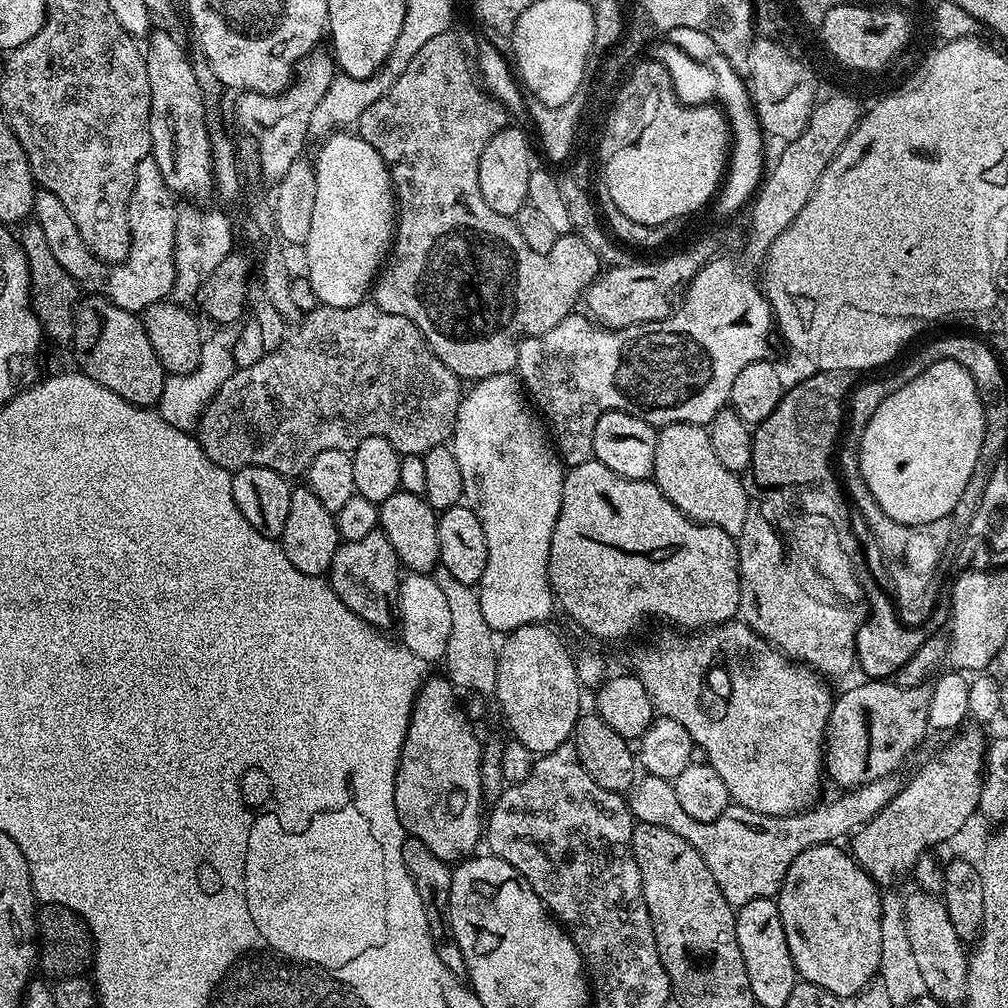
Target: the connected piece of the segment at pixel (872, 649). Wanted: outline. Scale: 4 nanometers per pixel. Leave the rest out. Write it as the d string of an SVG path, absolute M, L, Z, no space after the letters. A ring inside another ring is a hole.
M872 578L863 581L862 591L868 595L868 617L863 617L856 634L856 664L867 679L887 681L902 666L913 663L921 655L925 629L900 620L897 607L889 595Z

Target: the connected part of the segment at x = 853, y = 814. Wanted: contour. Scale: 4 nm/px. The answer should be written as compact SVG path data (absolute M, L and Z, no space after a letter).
M650 775L637 779L627 801L633 817L639 823L662 826L666 830L674 830L674 834L678 834L678 838L686 838L686 842L690 842L690 846L694 846L694 850L698 850L698 854L702 854L702 862L706 862L706 866L710 866L710 874L714 874L714 882L718 882L718 886L722 890L722 898L726 898L726 902L730 902L733 909L738 910L746 902L775 897L786 878L786 870L790 870L794 858L798 858L798 854L802 854L802 850L810 850L819 844L836 844L843 836L845 838L851 837L859 832L864 825L870 823L900 793L901 785L896 784L896 779L895 775L883 776L869 784L862 784L859 788L845 791L840 794L837 800L832 800L829 804L820 802L791 816L767 816L766 814L758 814L754 810L746 810L741 804L729 803L728 808L722 810L722 814L718 814L718 818L714 818L714 822L698 822L694 818L690 818L690 814L686 814L686 810L682 810L673 781Z

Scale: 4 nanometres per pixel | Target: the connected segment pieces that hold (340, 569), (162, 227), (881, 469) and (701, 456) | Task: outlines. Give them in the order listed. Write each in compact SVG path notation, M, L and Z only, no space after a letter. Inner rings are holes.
M377 530L358 538L358 542L343 542L334 554L334 562L329 566L326 579L334 594L346 602L358 618L378 629L388 630L397 615L399 588L402 579L402 565L394 554L394 546Z
M149 154L146 159L138 164L134 194L130 198L130 238L132 245L128 251L128 257L121 264L106 264L88 249L86 242L82 242L82 238L78 234L78 226L74 226L74 218L70 218L70 214L66 214L66 206L62 206L62 202L58 202L58 198L54 198L54 194L43 190L37 191L32 207L32 216L35 224L42 226L42 234L46 234L46 243L50 245L50 251L54 253L54 258L58 258L62 270L66 270L66 274L70 274L70 278L74 278L77 285L85 293L93 296L105 296L110 302L114 302L114 306L118 306L122 310L142 314L150 306L154 306L154 302L169 299L176 287L174 246L176 245L177 211L177 197L170 190L170 186L166 186L166 178L162 178L162 170L158 170L158 162Z
M953 360L932 361L913 380L906 382L906 386L894 390L894 394L874 410L874 418L870 418L858 436L862 478L866 478L866 486L870 486L870 494L874 494L878 506L899 524L929 524L951 517L970 481L970 474L974 474L982 450L984 425L978 386L974 386L974 378L970 378L965 368Z
M666 424L659 429L656 438L656 449L654 450L654 470L651 479L660 487L662 494L666 494L666 498L670 498L670 502L674 502L674 506L678 506L678 510L682 510L682 514L686 514L693 522L698 524L709 524L710 526L718 526L722 530L726 530L726 534L739 538L742 534L742 526L746 526L746 514L750 505L750 497L744 489L744 484L739 475L730 470L726 470L726 466L722 466L722 462L718 462L718 457L714 455L714 446L710 446L710 438L708 437L707 427L698 424Z

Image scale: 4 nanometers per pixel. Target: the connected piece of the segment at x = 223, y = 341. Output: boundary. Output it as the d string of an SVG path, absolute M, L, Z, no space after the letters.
M235 319L215 327L212 330L214 332L204 339L204 351L200 355L199 366L190 374L169 375L165 379L163 392L158 401L158 411L164 421L181 432L187 432L190 429L193 431L199 425L201 414L212 401L214 394L235 372L233 352L245 323L245 319Z

